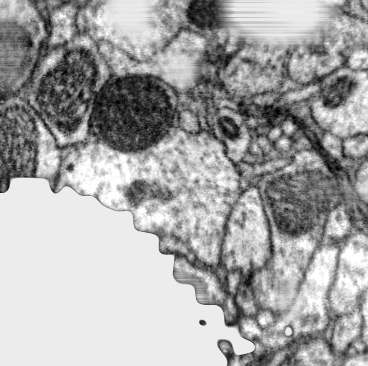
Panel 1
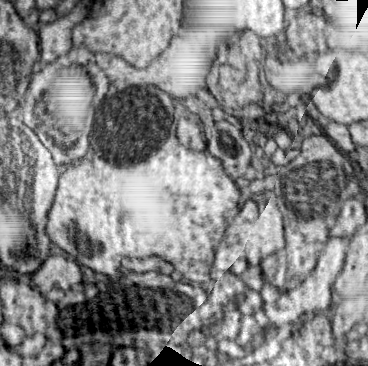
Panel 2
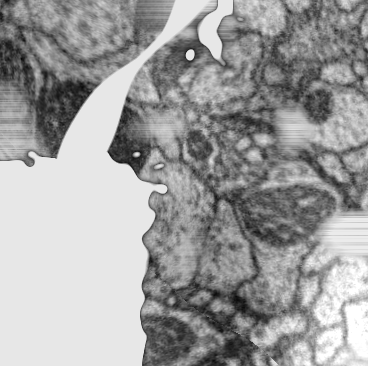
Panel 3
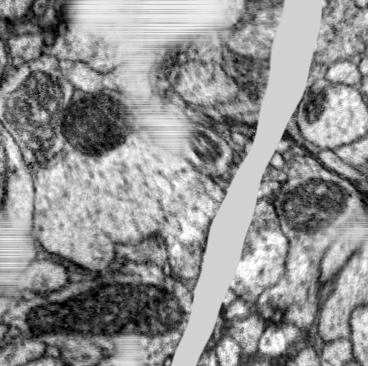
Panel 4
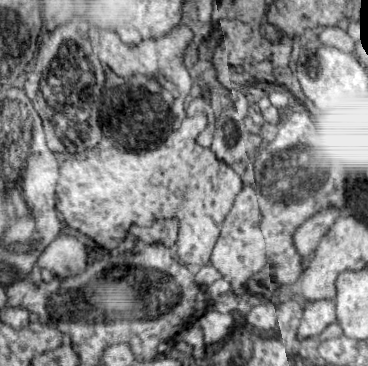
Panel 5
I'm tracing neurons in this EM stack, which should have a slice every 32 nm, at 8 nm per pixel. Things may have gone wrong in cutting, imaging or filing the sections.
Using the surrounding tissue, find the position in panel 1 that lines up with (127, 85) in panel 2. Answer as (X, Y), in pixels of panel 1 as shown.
(127, 75)

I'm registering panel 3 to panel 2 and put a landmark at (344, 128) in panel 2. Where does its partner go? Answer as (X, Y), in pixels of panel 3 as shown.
(336, 158)

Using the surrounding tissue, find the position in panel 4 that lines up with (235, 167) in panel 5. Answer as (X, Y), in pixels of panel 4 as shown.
(214, 180)

